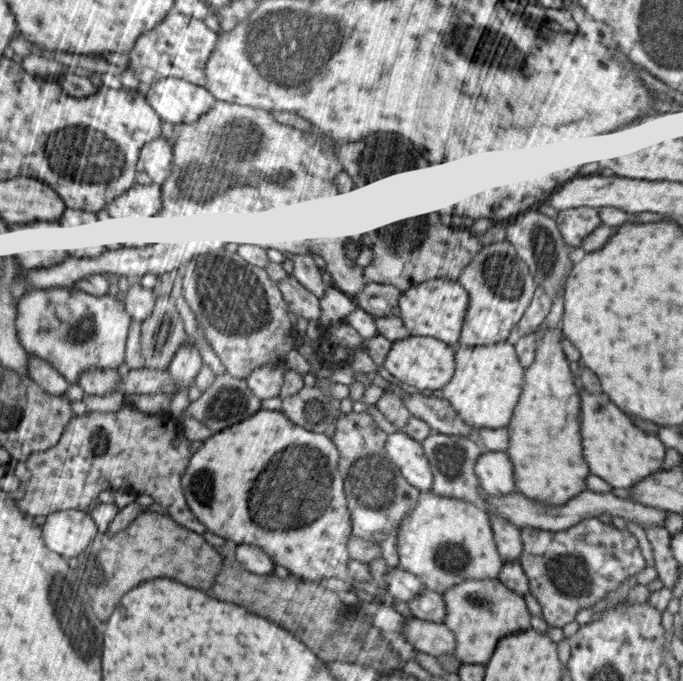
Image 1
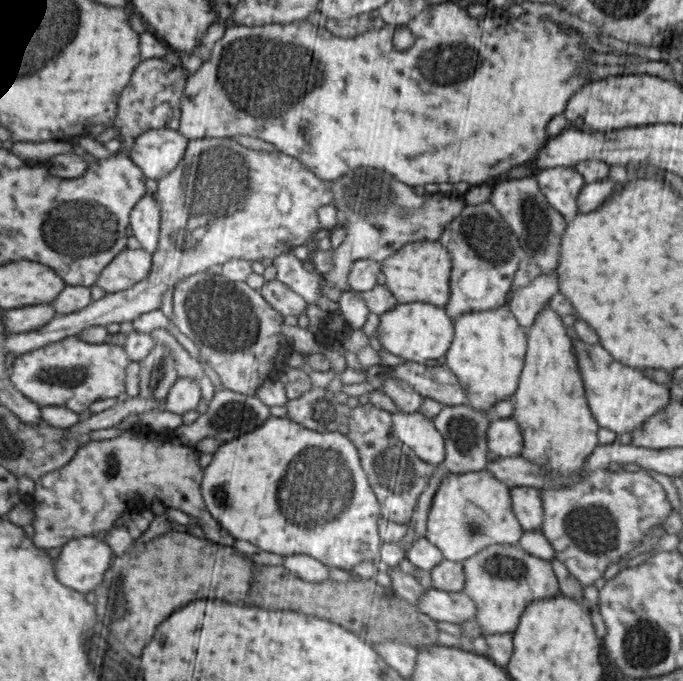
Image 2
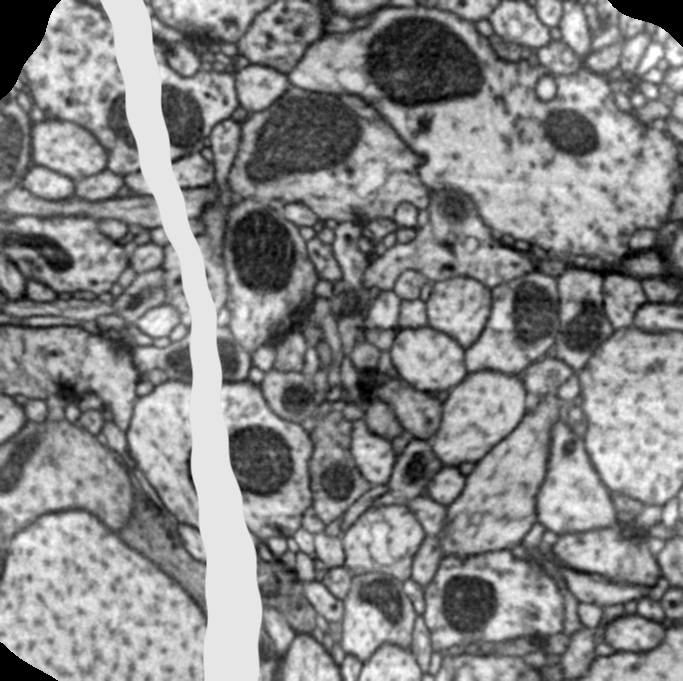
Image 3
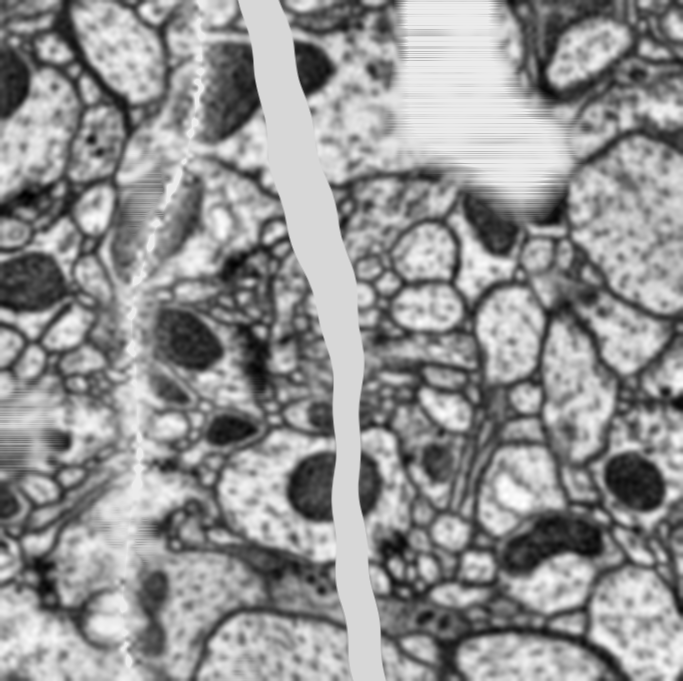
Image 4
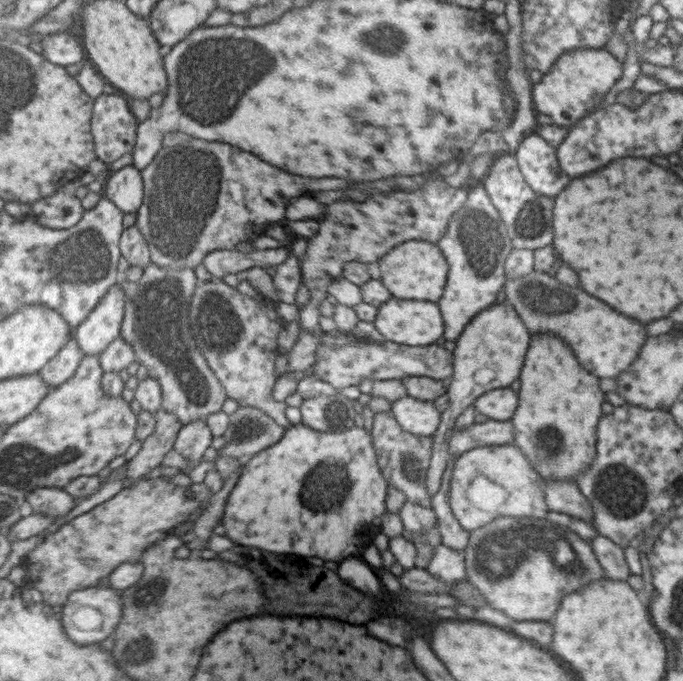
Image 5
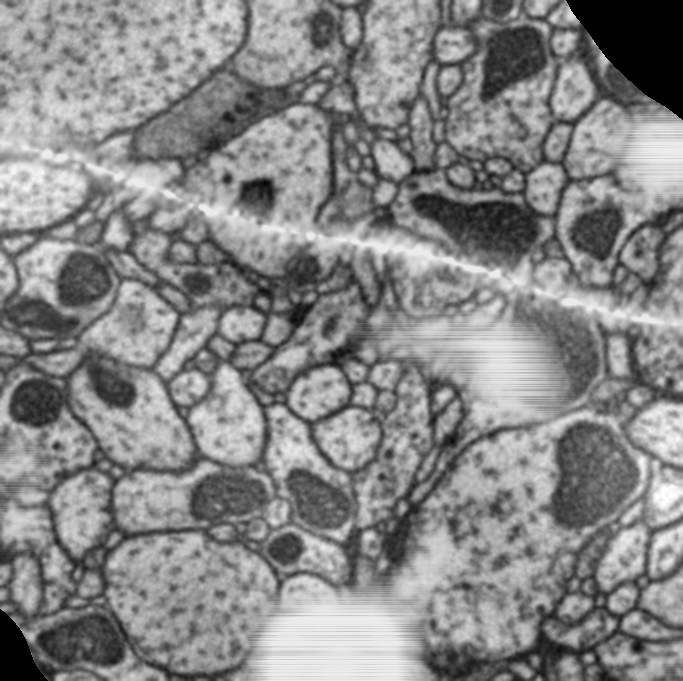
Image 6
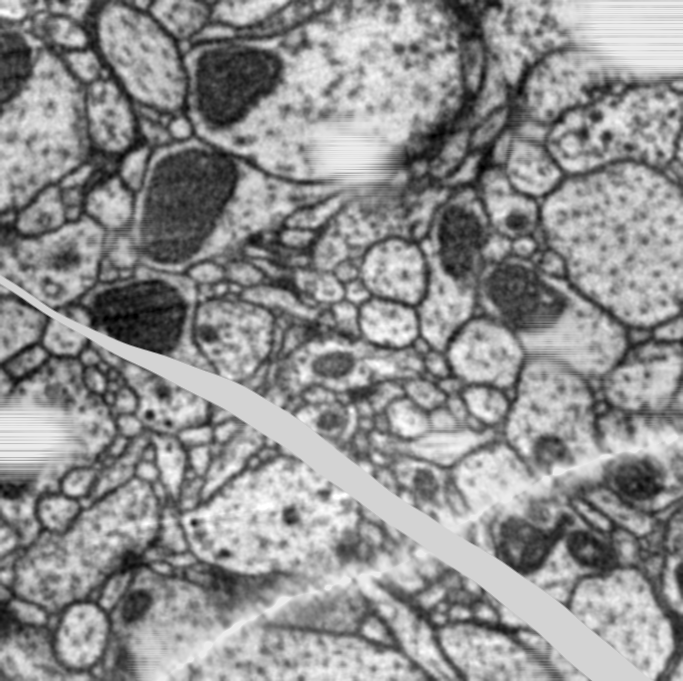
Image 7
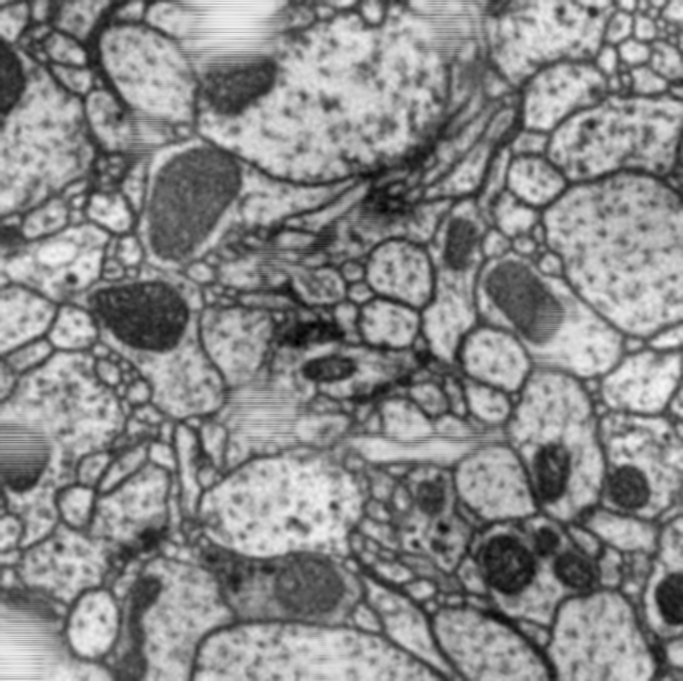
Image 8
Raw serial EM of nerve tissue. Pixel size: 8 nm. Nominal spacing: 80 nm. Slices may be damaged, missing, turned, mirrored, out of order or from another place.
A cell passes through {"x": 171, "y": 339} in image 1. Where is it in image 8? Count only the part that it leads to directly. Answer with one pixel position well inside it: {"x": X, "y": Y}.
{"x": 126, "y": 464}

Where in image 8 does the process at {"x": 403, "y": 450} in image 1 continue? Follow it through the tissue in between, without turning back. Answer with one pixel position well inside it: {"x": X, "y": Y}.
{"x": 403, "y": 421}

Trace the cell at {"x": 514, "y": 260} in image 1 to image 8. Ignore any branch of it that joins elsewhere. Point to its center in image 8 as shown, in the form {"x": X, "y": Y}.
{"x": 455, "y": 254}

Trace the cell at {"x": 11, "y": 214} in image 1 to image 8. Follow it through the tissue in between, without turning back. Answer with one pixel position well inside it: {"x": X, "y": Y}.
{"x": 4, "y": 323}

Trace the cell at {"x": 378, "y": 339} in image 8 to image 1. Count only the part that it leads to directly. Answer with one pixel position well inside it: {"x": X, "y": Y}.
{"x": 421, "y": 363}

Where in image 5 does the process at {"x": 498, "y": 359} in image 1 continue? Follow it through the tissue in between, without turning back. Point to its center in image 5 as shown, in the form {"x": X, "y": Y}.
{"x": 491, "y": 347}

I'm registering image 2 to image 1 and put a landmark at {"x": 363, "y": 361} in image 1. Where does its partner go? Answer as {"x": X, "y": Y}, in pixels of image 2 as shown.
{"x": 361, "y": 344}

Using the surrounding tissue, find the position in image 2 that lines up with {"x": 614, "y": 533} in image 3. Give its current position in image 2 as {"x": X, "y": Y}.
{"x": 668, "y": 405}

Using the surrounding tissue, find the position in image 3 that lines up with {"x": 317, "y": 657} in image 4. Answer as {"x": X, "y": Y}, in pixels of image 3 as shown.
{"x": 133, "y": 598}

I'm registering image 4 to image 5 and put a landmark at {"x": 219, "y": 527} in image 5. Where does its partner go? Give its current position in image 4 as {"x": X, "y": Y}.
{"x": 207, "y": 519}

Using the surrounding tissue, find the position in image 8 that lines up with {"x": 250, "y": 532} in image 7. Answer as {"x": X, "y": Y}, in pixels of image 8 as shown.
{"x": 266, "y": 515}

